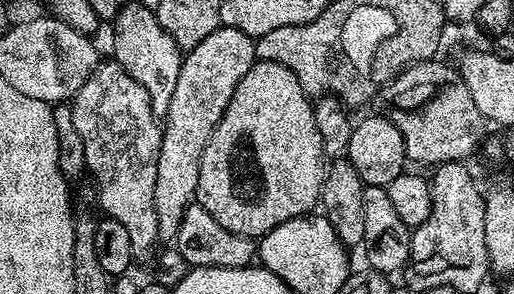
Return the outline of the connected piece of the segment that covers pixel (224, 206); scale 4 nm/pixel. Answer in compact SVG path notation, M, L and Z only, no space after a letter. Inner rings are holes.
M258 61L244 81L236 85L224 117L216 125L204 157L200 157L200 181L194 190L194 198L224 229L251 237L261 237L276 225L297 215L309 215L319 206L322 186L326 180L328 156L320 141L320 129L316 129L314 103L300 85L300 81L288 69L272 61Z

